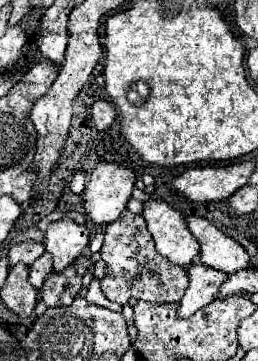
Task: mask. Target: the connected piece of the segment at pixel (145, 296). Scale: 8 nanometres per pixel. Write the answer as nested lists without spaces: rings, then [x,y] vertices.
[[[124,210],[124,214],[116,222],[106,226],[104,236],[106,238],[104,238],[104,246],[100,254],[102,254],[102,260],[106,262],[108,274],[100,280],[100,286],[102,286],[104,296],[110,302],[116,302],[120,306],[128,304],[130,298],[146,300],[154,304],[180,302],[188,284],[186,270],[180,266],[174,266],[170,260],[162,258],[156,252],[154,238],[150,236],[142,214],[132,214]]]

